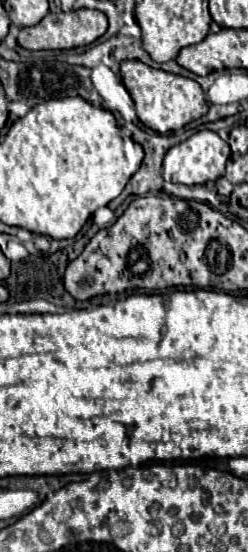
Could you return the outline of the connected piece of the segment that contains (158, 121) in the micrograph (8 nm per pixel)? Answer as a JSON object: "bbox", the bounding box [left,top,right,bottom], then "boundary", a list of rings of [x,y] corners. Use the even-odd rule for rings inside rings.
{"bbox":[120,60,208,134],"boundary":[[[124,60],[120,64],[120,77],[126,90],[132,96],[140,122],[144,126],[152,128],[154,132],[166,134],[166,132],[180,130],[188,122],[198,120],[200,116],[204,116],[208,112],[208,102],[206,102],[204,90],[200,88],[198,82],[194,82],[190,78],[176,76],[176,74],[170,74],[164,70],[154,70],[146,64],[142,64],[140,60]]]}

